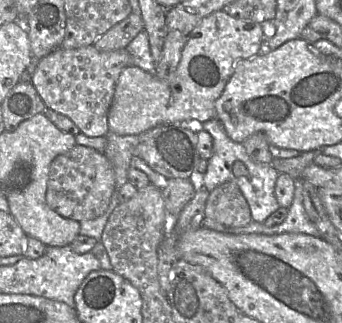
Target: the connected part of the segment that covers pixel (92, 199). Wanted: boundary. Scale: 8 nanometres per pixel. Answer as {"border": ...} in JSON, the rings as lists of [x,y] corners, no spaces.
{"border":[[[76,144],[51,163],[46,191],[48,206],[59,215],[77,221],[96,219],[108,208],[115,188],[112,164],[103,152]]]}

